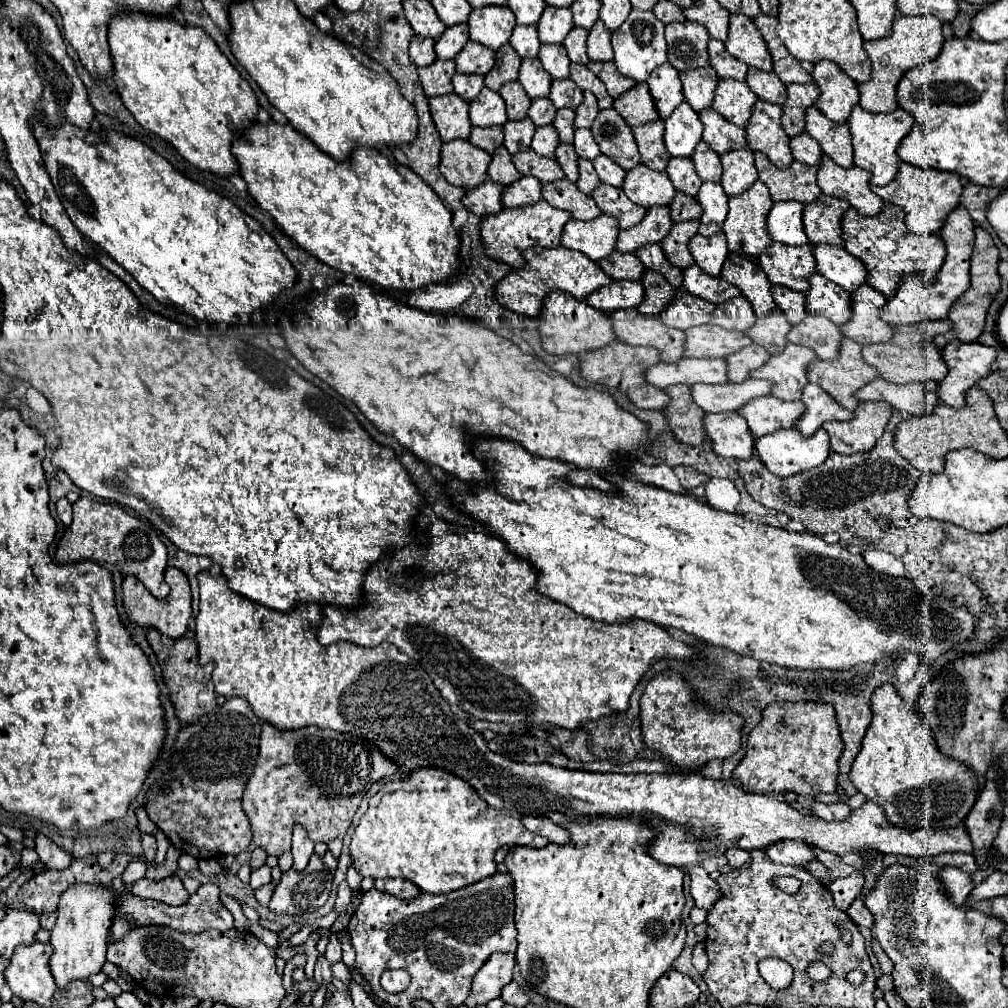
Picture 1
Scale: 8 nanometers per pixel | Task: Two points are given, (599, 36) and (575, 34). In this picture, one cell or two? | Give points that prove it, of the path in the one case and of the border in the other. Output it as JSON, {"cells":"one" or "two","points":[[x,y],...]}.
{"cells":"two","points":[[589,31],[586,42],[586,50],[588,53],[588,58],[591,61]]}

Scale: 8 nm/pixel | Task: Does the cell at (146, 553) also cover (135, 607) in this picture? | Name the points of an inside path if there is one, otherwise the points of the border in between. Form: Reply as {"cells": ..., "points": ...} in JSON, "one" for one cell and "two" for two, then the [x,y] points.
{"cells":"two","points":[[124,575],[135,576],[144,584],[152,596],[166,599],[171,592],[171,586],[168,586],[168,583],[165,581],[167,567]]}

